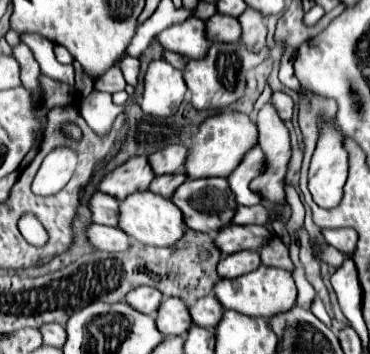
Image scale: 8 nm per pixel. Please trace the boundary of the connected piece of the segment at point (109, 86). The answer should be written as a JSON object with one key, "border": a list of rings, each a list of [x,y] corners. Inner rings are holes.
{"border":[[[116,66],[108,68],[108,72],[106,72],[104,76],[98,76],[98,78],[96,78],[96,84],[94,84],[96,90],[100,90],[100,92],[108,92],[108,94],[120,92],[120,90],[124,90],[124,86],[126,86],[126,82],[124,82],[122,70],[116,68]]]}

